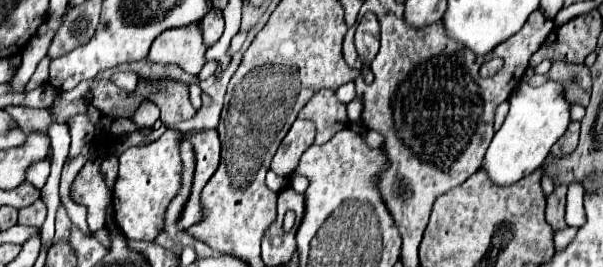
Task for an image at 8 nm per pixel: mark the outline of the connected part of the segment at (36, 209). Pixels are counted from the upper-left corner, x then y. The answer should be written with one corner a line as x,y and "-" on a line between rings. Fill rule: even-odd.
37,199
33,205
19,209
19,223
21,225
41,227
43,221
45,221
45,215
47,215
47,207
45,207
45,203
41,199

